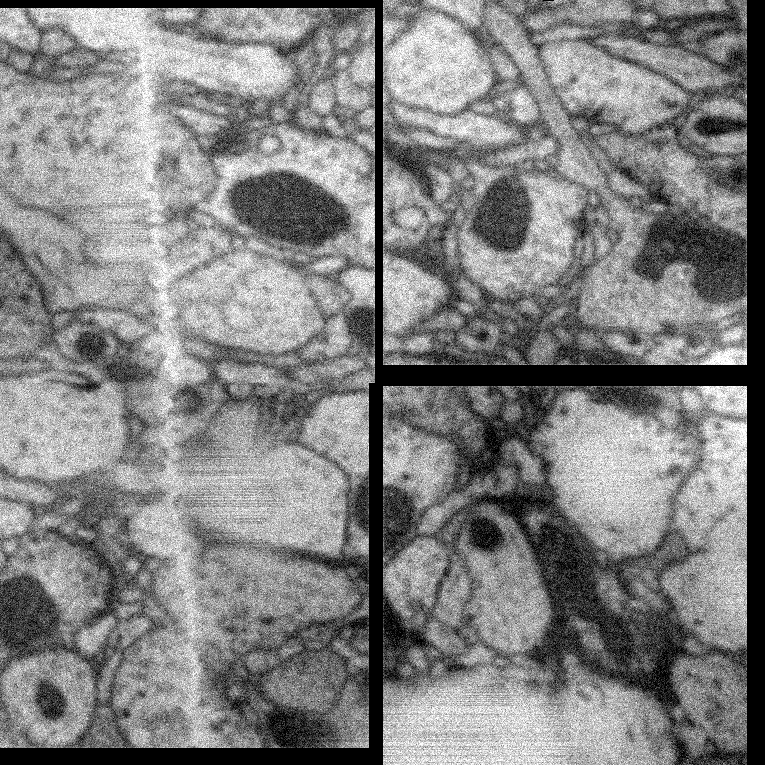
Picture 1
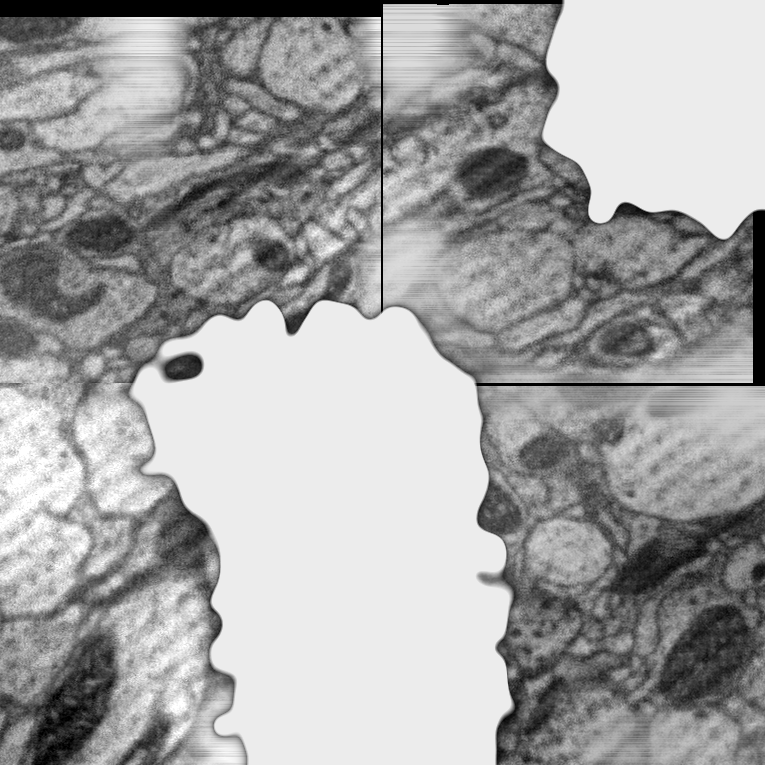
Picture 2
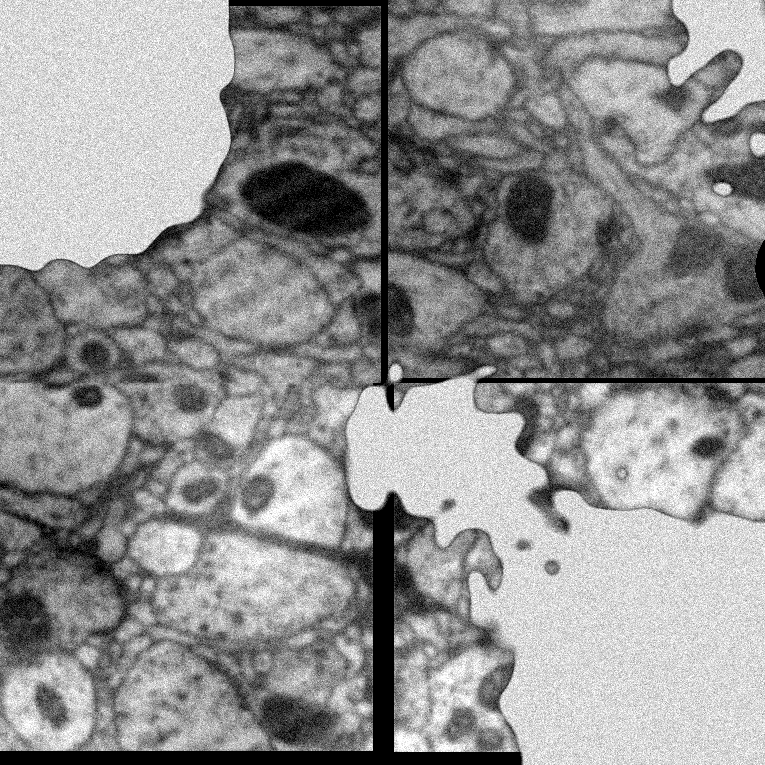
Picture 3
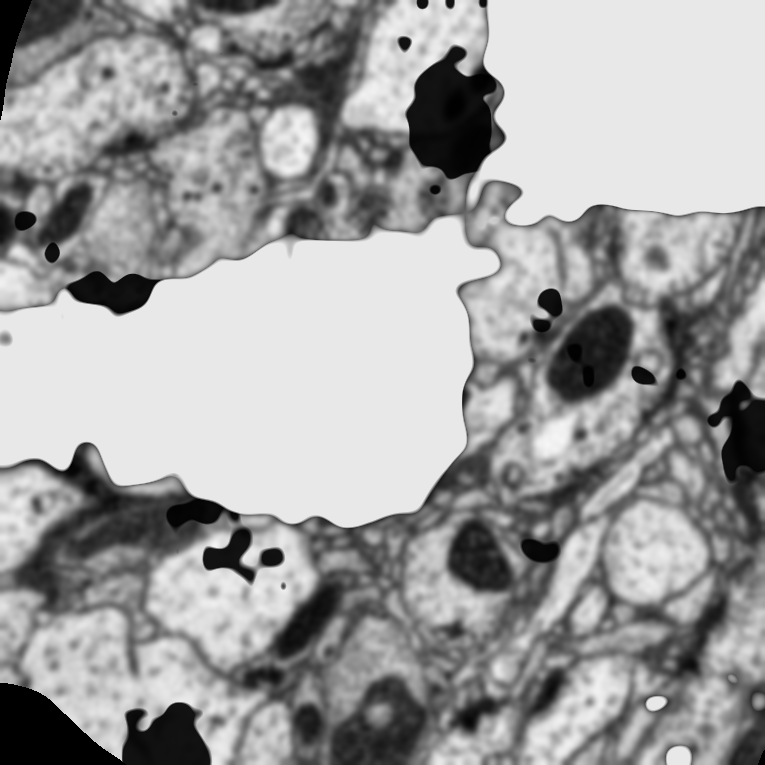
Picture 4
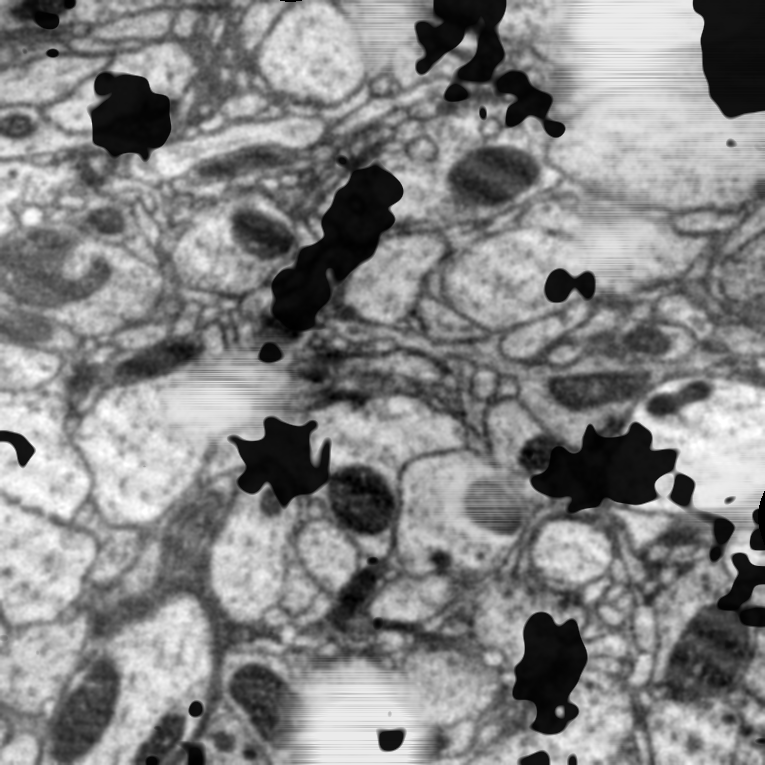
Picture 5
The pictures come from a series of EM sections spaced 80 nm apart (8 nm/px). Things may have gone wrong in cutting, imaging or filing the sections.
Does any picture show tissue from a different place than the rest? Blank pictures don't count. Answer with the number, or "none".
none

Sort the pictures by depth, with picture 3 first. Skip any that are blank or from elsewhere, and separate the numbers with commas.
3, 1, 4, 5, 2

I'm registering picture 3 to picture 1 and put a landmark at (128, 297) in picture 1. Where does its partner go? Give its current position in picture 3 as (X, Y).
(134, 306)

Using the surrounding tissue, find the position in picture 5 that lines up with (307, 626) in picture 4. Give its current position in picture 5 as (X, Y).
(133, 369)

